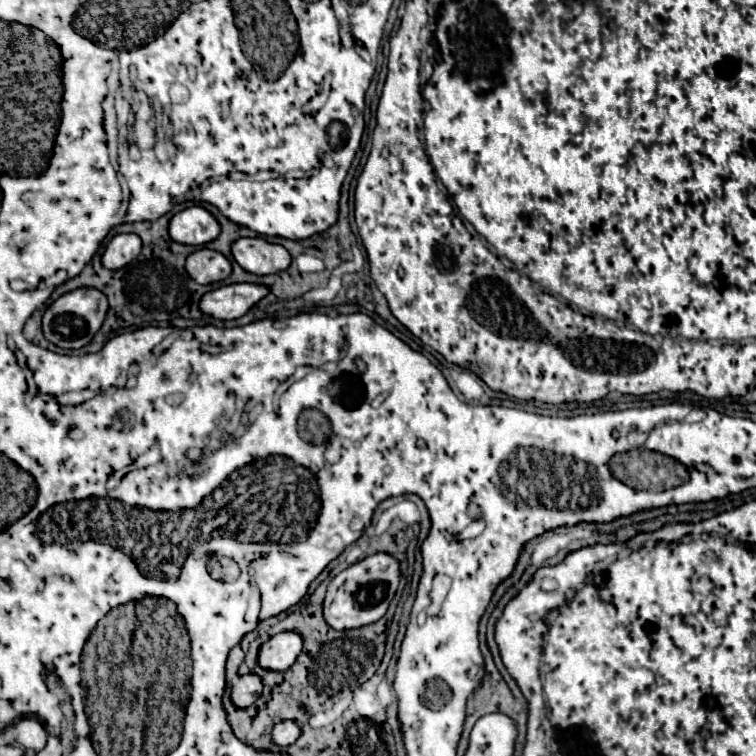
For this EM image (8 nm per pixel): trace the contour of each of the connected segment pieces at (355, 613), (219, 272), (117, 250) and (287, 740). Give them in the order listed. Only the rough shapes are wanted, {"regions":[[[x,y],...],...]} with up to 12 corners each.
{"regions":[[[376,553],[328,585],[334,631],[378,621],[400,581],[398,561]],[[212,249],[188,255],[184,267],[196,283],[222,281],[230,261]],[[132,233],[116,235],[106,245],[102,265],[122,269],[140,255],[142,241]],[[282,721],[272,729],[272,741],[280,747],[300,737],[300,725]]]}

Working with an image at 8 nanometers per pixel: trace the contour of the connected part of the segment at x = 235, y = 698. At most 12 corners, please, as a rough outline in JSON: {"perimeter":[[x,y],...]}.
{"perimeter":[[242,675],[232,685],[230,701],[238,709],[254,705],[262,693],[256,675]]}

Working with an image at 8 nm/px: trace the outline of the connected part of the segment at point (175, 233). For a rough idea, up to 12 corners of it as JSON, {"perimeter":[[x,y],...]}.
{"perimeter":[[188,207],[170,219],[170,237],[204,245],[220,225],[204,207]]}

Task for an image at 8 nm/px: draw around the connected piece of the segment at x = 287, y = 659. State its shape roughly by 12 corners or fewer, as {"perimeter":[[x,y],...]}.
{"perimeter":[[278,633],[260,647],[258,665],[286,671],[300,651],[298,633]]}

